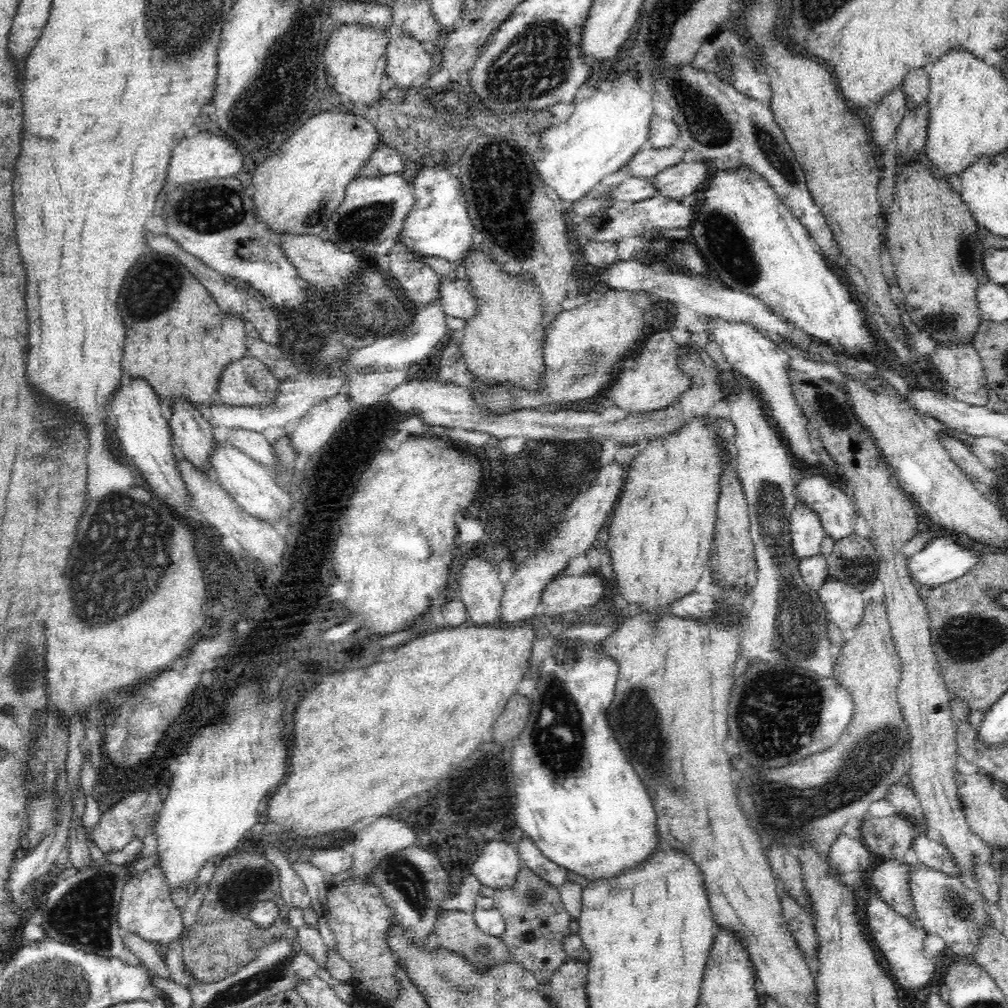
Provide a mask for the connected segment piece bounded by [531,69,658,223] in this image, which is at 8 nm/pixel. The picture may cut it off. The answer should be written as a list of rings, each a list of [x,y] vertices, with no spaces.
[[[622,69],[575,102],[572,114],[564,122],[553,122],[540,134],[538,148],[531,152],[535,173],[555,199],[574,203],[566,211],[570,221],[583,223],[613,210],[612,190],[619,184],[608,184],[602,190],[594,188],[620,168],[630,175],[628,162],[650,138],[656,98],[656,92],[642,88],[640,76],[633,70]]]

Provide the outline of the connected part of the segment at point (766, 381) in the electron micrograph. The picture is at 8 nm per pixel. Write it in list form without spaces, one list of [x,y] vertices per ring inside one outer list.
[[[706,316],[707,333],[712,344],[717,344],[726,360],[733,365],[739,374],[744,375],[756,383],[758,392],[766,405],[770,406],[772,418],[781,438],[790,442],[790,449],[794,456],[799,457],[807,465],[820,465],[819,455],[810,444],[808,432],[805,429],[806,416],[802,417],[799,404],[792,394],[786,374],[789,356],[778,343],[767,337],[750,319],[731,319],[722,316]]]

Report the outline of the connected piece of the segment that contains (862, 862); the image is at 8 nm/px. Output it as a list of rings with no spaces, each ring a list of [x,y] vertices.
[[[840,831],[830,846],[829,857],[842,874],[849,871],[862,874],[870,863],[870,854],[872,849],[866,845],[862,835],[846,836],[846,832]]]

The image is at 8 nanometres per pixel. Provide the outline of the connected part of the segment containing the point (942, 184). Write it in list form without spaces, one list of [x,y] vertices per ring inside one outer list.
[[[925,147],[895,159],[892,206],[888,206],[884,217],[884,243],[897,275],[895,281],[902,293],[906,318],[916,322],[936,340],[973,340],[973,330],[980,320],[976,291],[979,283],[988,278],[984,265],[985,244],[979,236],[979,222],[963,199],[956,180],[934,165]]]

